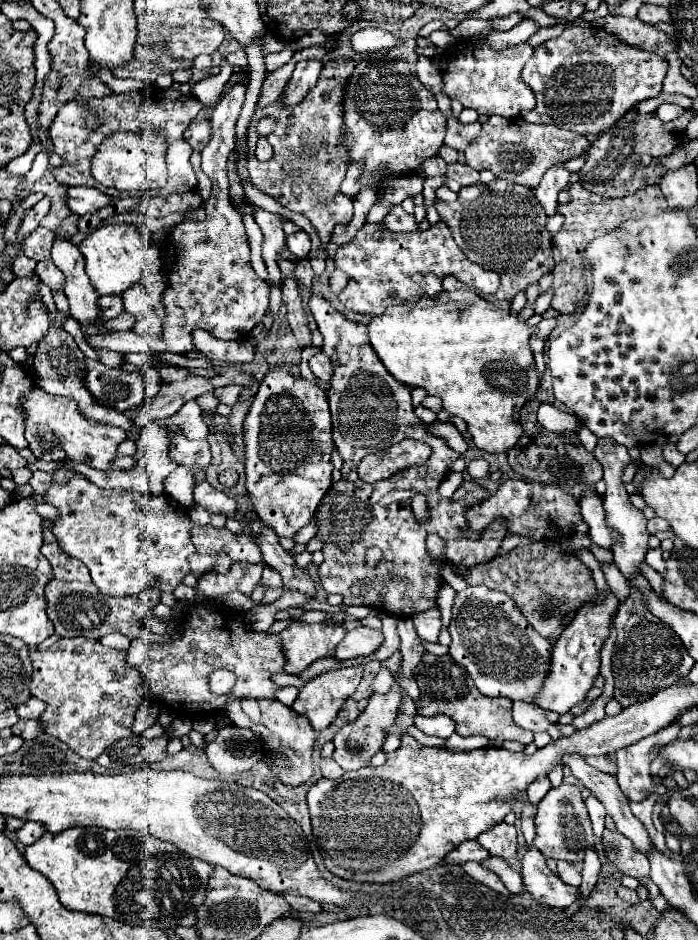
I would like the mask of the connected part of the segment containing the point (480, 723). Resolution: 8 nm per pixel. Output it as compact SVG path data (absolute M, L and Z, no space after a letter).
M427 653L417 667L417 685L421 689L421 703L419 703L419 715L433 717L433 715L447 715L455 721L455 733L461 737L469 735L483 735L487 739L499 739L499 741L519 741L523 745L533 743L533 733L529 729L519 729L519 725L513 723L509 705L511 701L505 701L503 697L485 697L477 691L473 685L473 679L469 677L467 669L453 661L449 655L437 657Z

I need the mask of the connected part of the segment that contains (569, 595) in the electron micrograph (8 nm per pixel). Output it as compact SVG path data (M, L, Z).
M537 541L533 545L515 547L505 555L499 553L491 561L459 573L469 585L487 585L489 589L507 593L531 627L547 639L549 635L561 635L561 625L569 611L577 611L581 603L589 601L595 593L589 567L575 555L565 555L557 541Z

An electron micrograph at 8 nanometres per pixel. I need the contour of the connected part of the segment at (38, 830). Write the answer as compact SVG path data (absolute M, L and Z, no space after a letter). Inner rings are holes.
M27 821L25 827L21 827L21 829L17 831L17 837L19 837L19 841L21 841L23 845L33 845L33 843L35 843L37 839L41 839L45 833L47 833L45 825L41 825L41 823L37 823L37 821Z

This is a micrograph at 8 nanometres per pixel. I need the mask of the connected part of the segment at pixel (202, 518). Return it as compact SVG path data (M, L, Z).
M193 503L193 507L191 507L191 521L195 523L195 525L205 525L205 523L209 523L210 513L205 509L205 507L201 507L199 503Z

